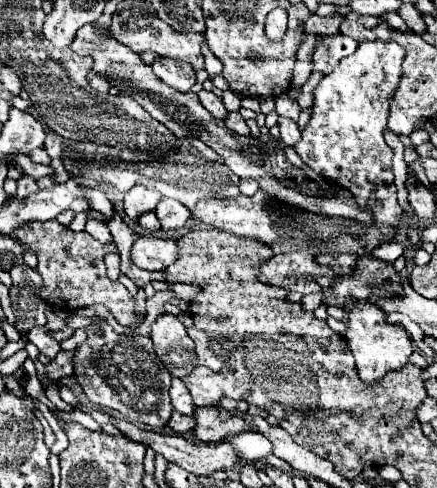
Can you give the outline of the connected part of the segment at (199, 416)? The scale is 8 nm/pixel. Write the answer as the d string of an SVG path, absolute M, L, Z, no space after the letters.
M196 408L194 418L198 422L194 436L202 442L218 442L228 434L246 432L246 424L242 422L242 418L230 418L228 422L220 422L218 410L214 408Z

